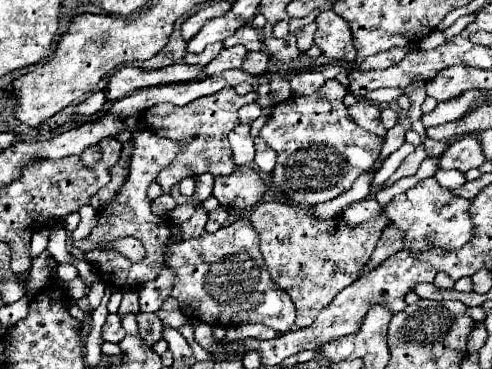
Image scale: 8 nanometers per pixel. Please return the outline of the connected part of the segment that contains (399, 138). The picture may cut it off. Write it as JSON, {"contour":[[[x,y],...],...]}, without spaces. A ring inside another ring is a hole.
{"contour":[[[395,125],[393,129],[389,129],[389,131],[387,131],[387,137],[385,137],[385,143],[383,143],[383,147],[381,147],[379,159],[377,159],[377,163],[375,163],[375,167],[373,167],[373,169],[375,169],[375,171],[377,171],[377,169],[381,169],[383,161],[385,161],[393,151],[397,151],[403,143],[405,143],[405,127]]]}

